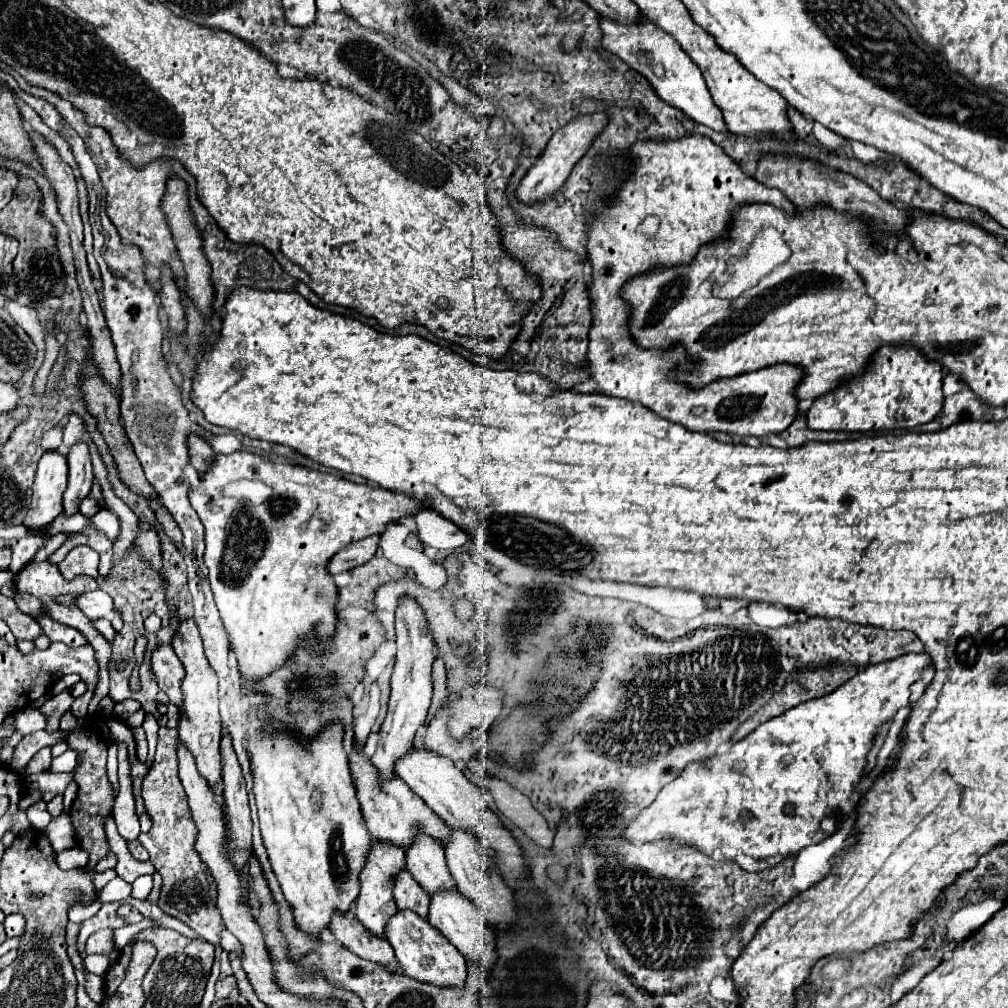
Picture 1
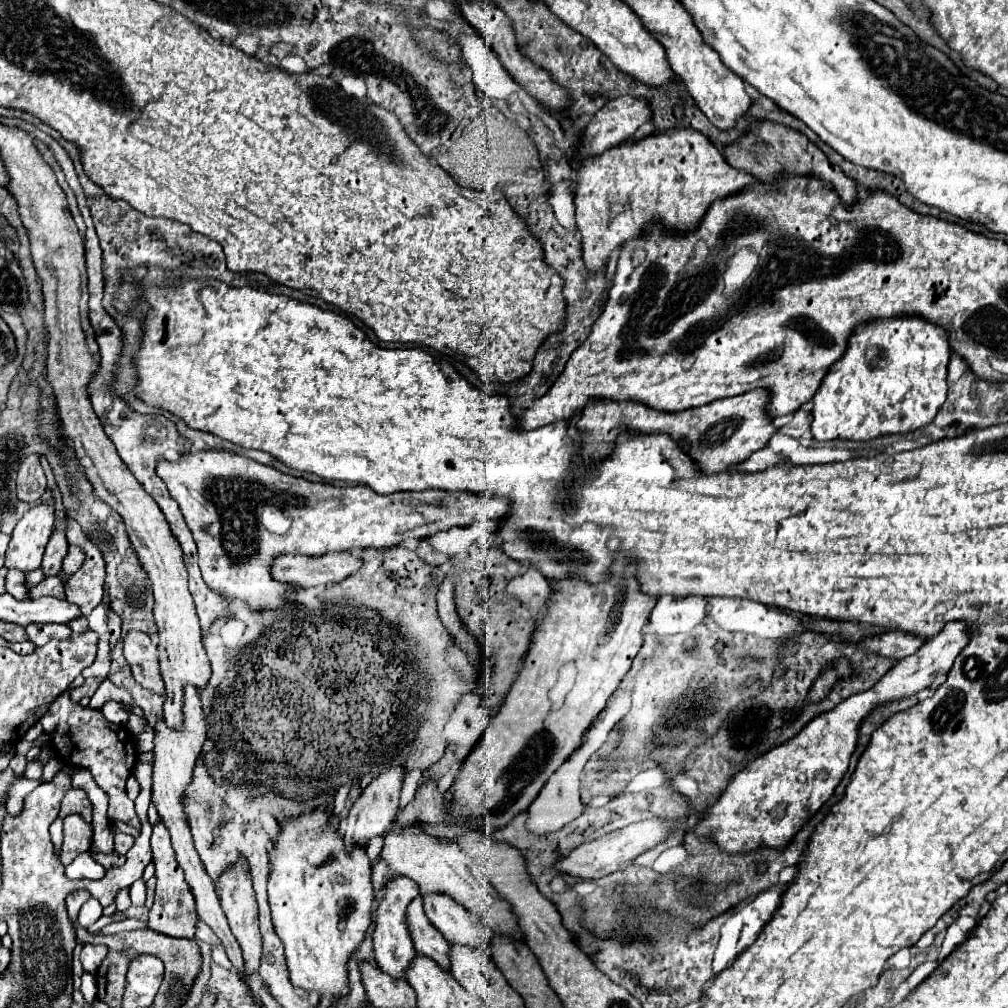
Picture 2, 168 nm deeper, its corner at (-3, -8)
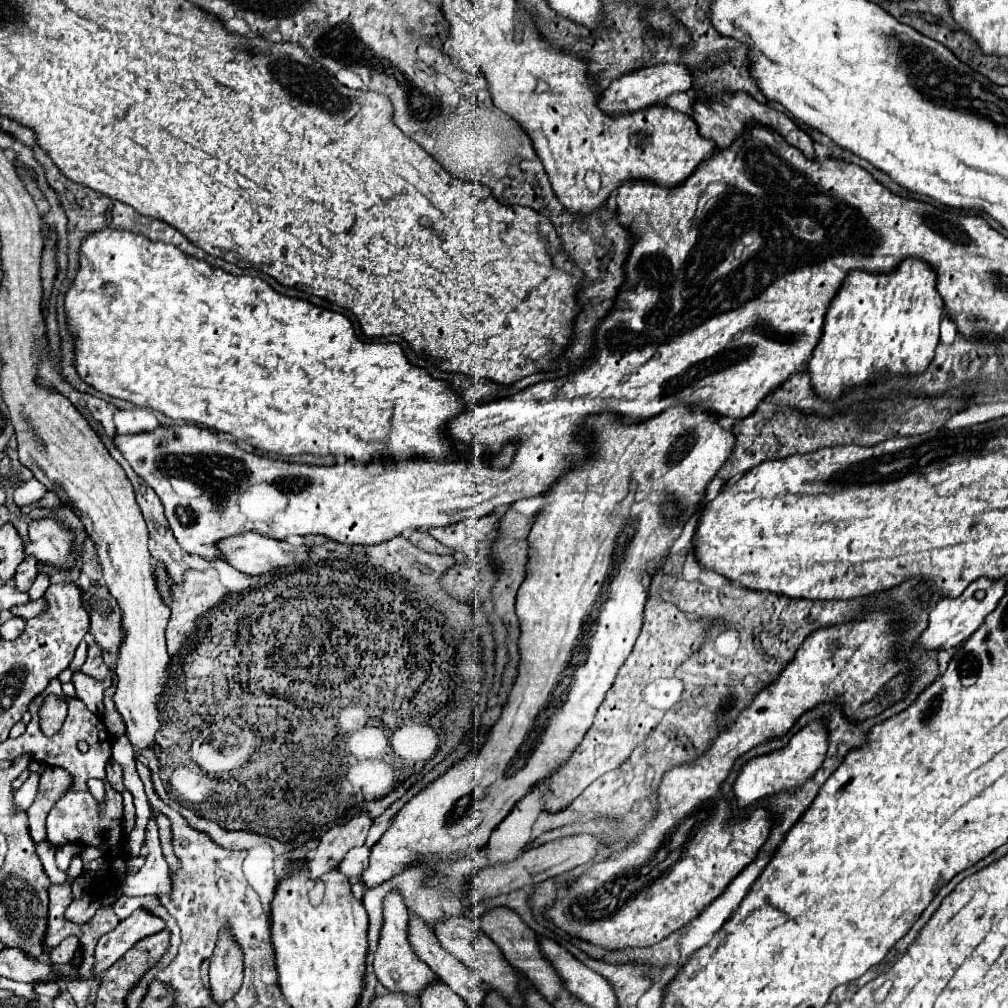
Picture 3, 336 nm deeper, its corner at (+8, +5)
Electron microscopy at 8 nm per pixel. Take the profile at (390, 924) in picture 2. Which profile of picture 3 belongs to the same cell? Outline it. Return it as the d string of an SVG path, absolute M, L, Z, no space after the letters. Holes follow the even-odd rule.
M393 889L391 893L387 893L387 897L383 899L383 927L379 933L379 945L375 951L375 959L373 959L373 967L375 967L375 975L377 979L391 991L405 991L405 993L413 993L419 995L433 979L433 971L413 953L409 941L407 941L407 907L405 907L405 899L403 895Z

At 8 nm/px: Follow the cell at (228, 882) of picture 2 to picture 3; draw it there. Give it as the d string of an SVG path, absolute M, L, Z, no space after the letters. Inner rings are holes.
M229 929L219 933L219 941L215 953L211 957L209 981L211 981L211 995L217 1005L223 1005L231 999L243 981L243 951L237 947Z

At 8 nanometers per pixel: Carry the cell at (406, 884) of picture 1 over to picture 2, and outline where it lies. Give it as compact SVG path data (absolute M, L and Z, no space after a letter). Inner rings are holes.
M420 896L414 898L406 914L408 928L414 940L414 950L418 956L432 958L442 970L450 972L450 944L444 942L444 936L438 930L434 930L434 926L428 922L422 904L424 902Z

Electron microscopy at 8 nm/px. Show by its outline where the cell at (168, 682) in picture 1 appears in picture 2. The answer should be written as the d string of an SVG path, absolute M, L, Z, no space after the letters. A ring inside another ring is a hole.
M128 632L124 636L124 658L130 666L130 672L138 684L144 688L164 694L164 682L158 670L158 654L156 644L144 632Z

